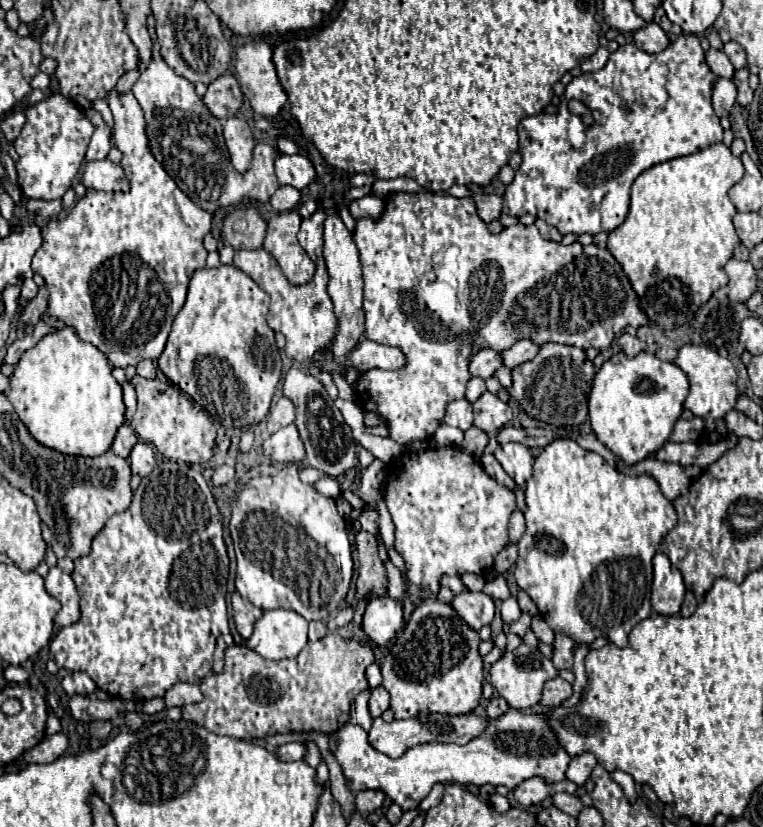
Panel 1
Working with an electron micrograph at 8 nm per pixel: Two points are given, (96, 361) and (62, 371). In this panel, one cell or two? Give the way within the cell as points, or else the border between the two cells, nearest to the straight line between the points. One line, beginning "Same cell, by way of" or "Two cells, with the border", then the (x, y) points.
Same cell, by way of (94, 361), (78, 380)

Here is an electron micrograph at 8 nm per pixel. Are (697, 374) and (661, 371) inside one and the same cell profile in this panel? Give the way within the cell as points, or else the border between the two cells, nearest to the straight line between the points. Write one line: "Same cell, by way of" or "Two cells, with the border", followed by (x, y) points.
Two cells, with the border (673, 362), (686, 373), (689, 380), (690, 389), (688, 397), (684, 402), (685, 408)

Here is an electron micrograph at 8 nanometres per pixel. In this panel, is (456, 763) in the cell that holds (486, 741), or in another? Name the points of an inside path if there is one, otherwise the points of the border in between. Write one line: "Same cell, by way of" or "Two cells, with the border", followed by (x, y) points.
Same cell, by way of (459, 754)

